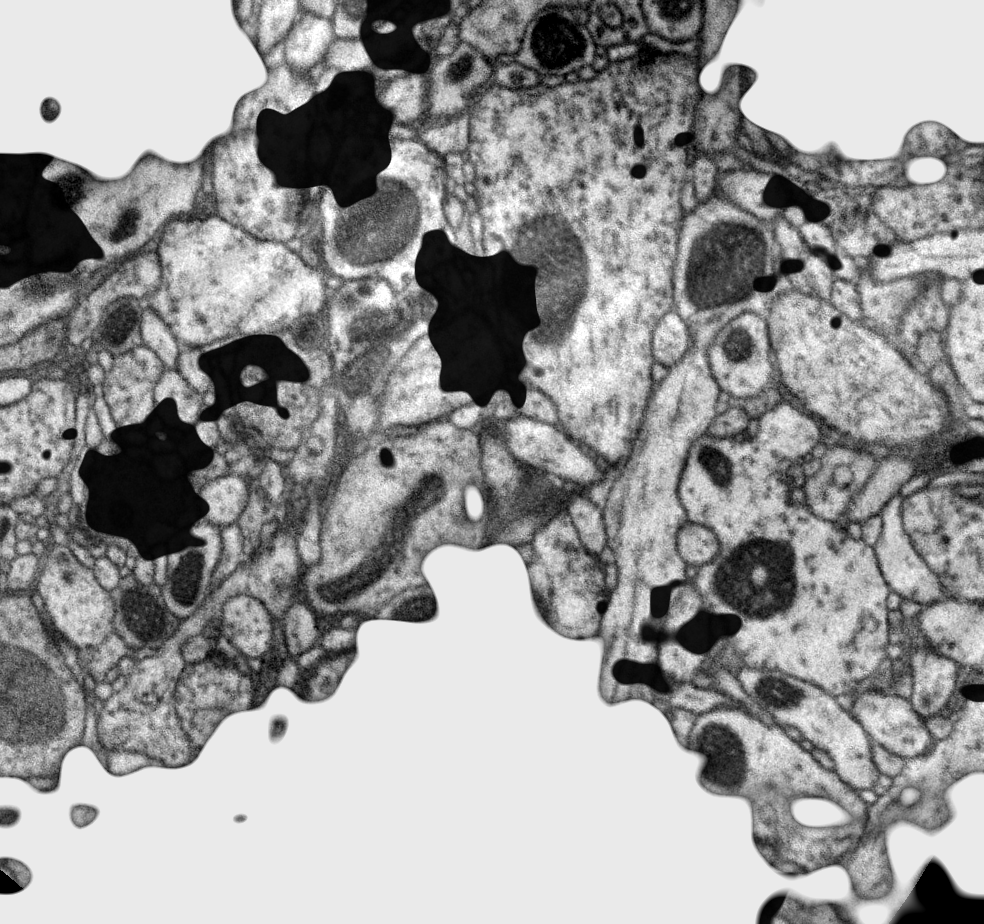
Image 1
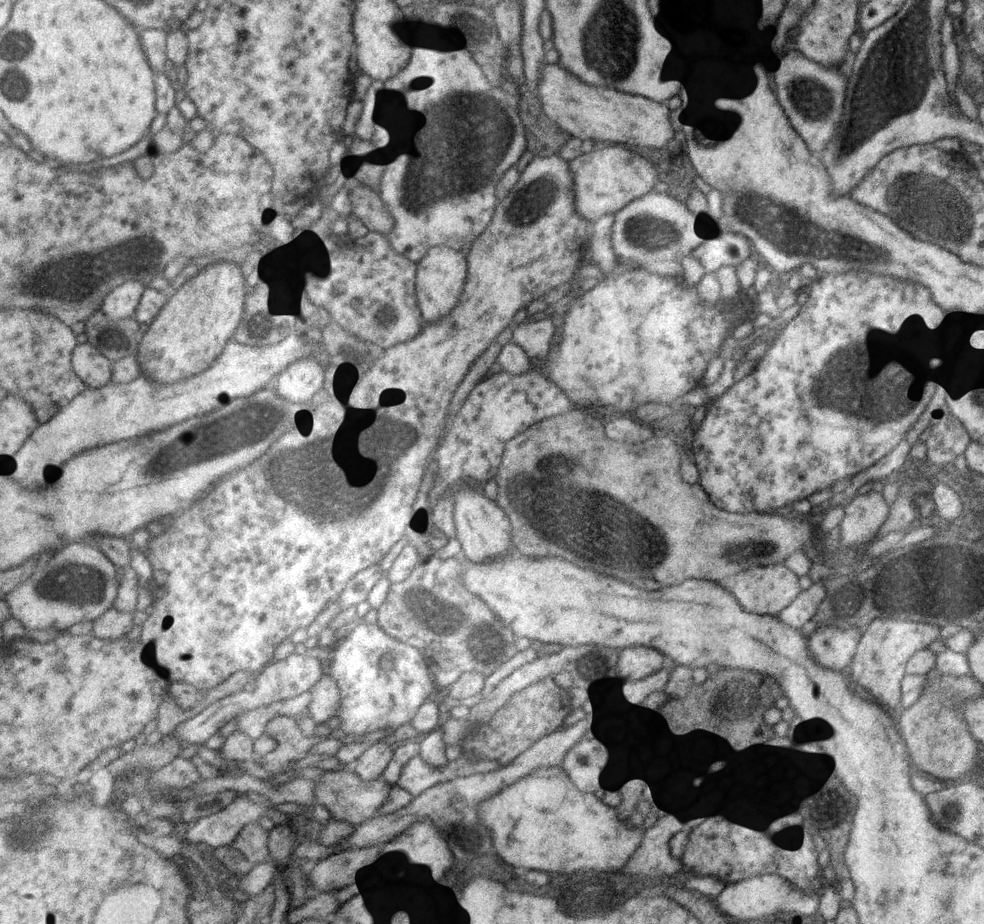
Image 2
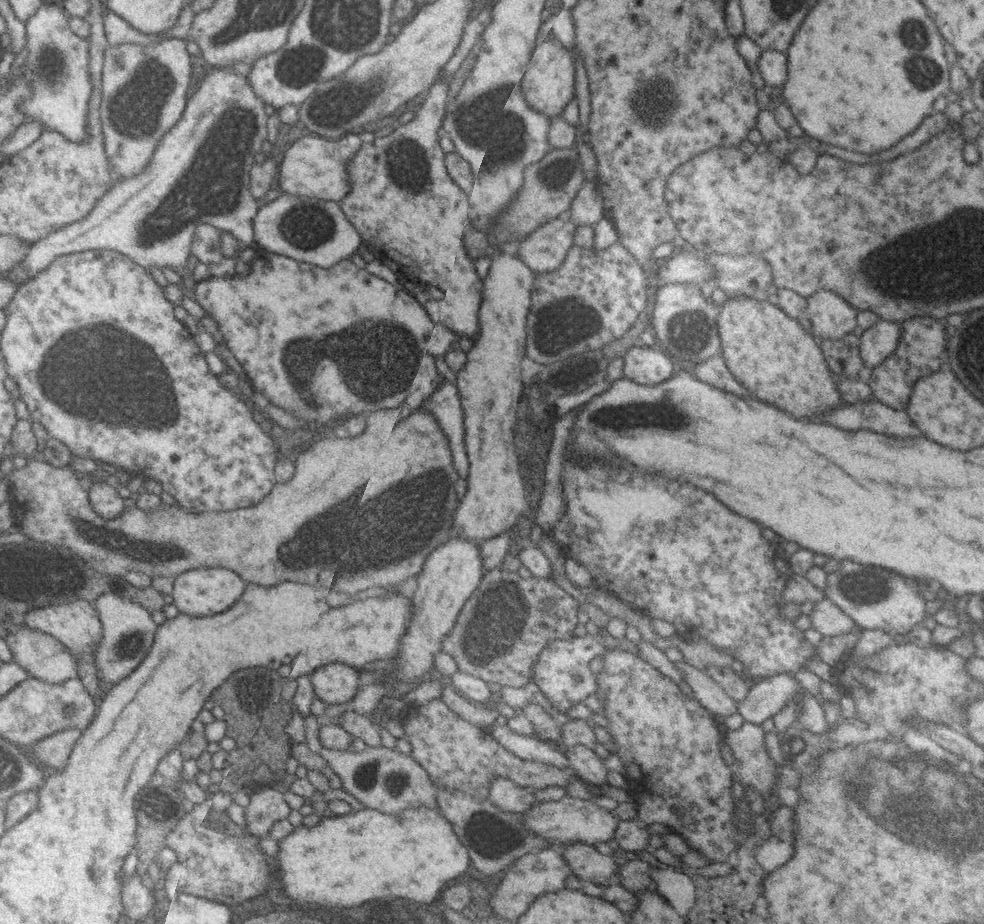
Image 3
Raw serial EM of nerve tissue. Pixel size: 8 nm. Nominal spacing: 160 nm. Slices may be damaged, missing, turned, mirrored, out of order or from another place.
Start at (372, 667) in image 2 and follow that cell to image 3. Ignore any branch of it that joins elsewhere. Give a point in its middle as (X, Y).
(563, 672)

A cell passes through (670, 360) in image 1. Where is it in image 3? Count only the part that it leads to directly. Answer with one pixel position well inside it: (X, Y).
(642, 365)

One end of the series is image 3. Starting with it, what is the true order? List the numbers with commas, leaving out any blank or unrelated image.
3, 2, 1

